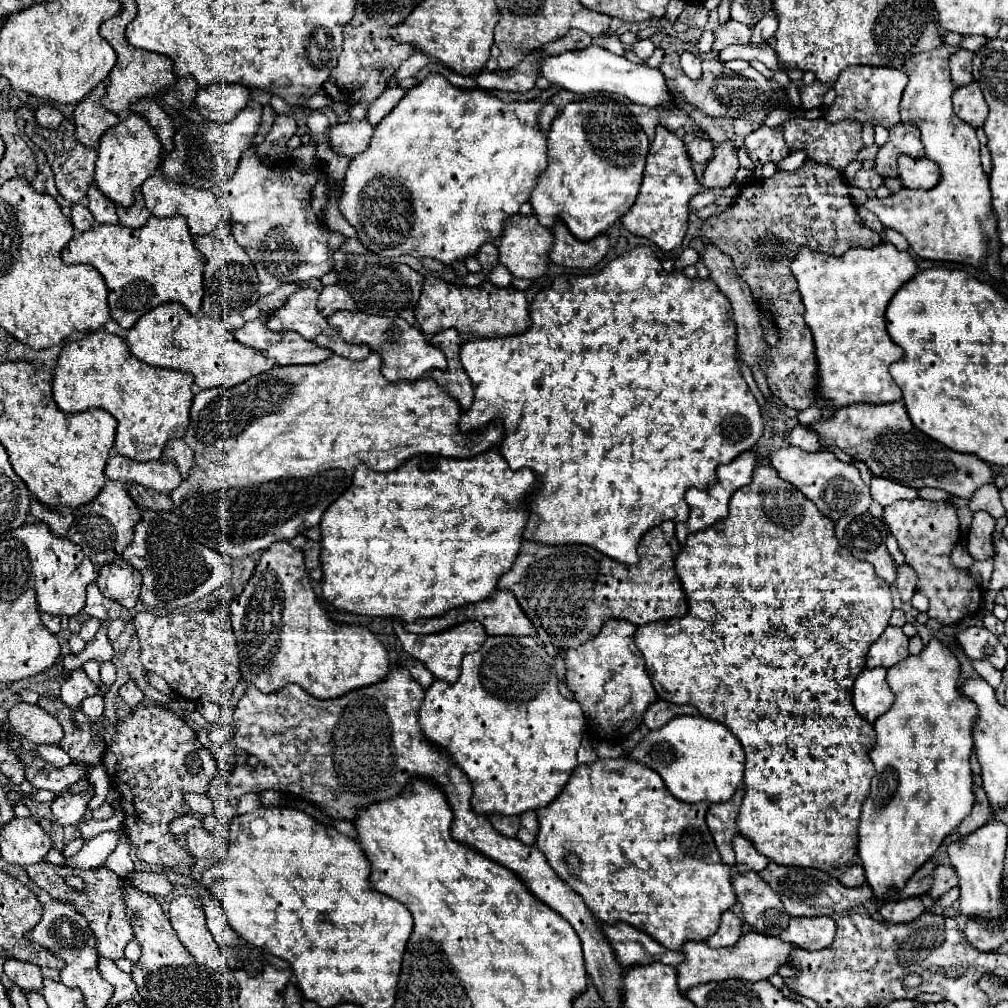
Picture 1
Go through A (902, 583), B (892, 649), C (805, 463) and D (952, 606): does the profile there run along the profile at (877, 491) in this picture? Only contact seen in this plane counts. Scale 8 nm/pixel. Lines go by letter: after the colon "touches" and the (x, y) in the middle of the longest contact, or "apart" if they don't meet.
A: apart
B: apart
C: touches (870, 493)
D: touches (901, 499)

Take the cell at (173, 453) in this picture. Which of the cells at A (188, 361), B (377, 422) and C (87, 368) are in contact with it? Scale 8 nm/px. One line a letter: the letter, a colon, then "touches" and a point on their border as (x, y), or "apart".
A: apart
B: touches (193, 455)
C: touches (167, 441)

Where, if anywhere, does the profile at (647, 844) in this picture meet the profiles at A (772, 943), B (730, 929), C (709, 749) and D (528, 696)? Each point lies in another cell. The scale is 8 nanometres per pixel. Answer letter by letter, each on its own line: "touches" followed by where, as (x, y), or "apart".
A: touches (691, 940)
B: touches (719, 923)
C: touches (664, 782)
D: touches (560, 792)

